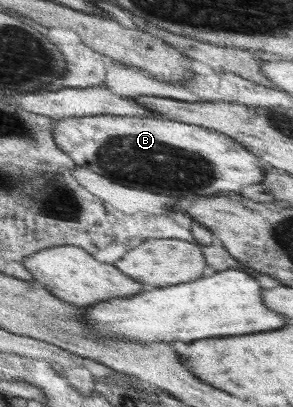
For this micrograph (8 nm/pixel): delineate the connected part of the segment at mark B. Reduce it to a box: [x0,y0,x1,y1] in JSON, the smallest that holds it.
[51,115,266,198]

